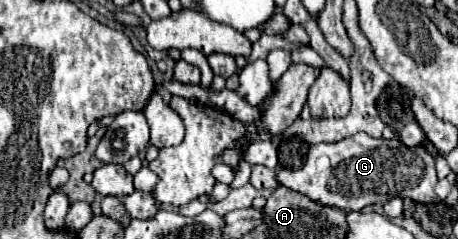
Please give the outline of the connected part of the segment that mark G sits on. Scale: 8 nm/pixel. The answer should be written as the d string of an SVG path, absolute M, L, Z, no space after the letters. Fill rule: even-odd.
M356 133L336 143L318 143L308 151L308 159L300 169L276 171L276 181L288 189L308 195L330 207L344 211L360 211L370 203L386 203L392 197L410 197L416 203L430 203L436 193L434 157L424 147L406 147L400 139L372 139Z

